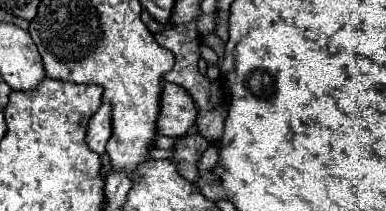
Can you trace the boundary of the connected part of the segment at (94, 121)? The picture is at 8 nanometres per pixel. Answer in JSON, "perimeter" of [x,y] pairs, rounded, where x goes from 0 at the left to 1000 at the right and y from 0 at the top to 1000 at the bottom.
{"perimeter":[[[264,488],[264,507],[249,526],[249,545],[233,564],[233,592],[228,592],[233,706],[269,735],[285,640],[290,640],[290,498]]]}

